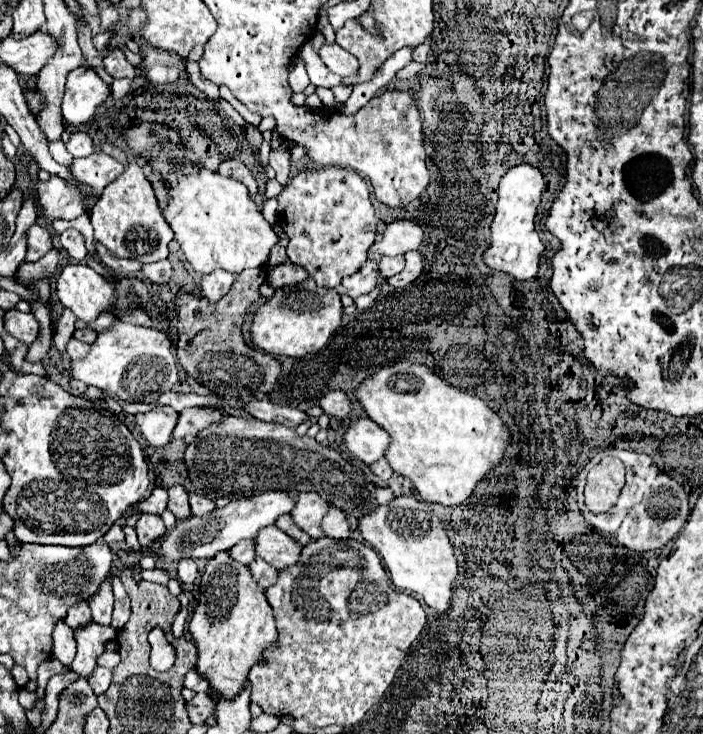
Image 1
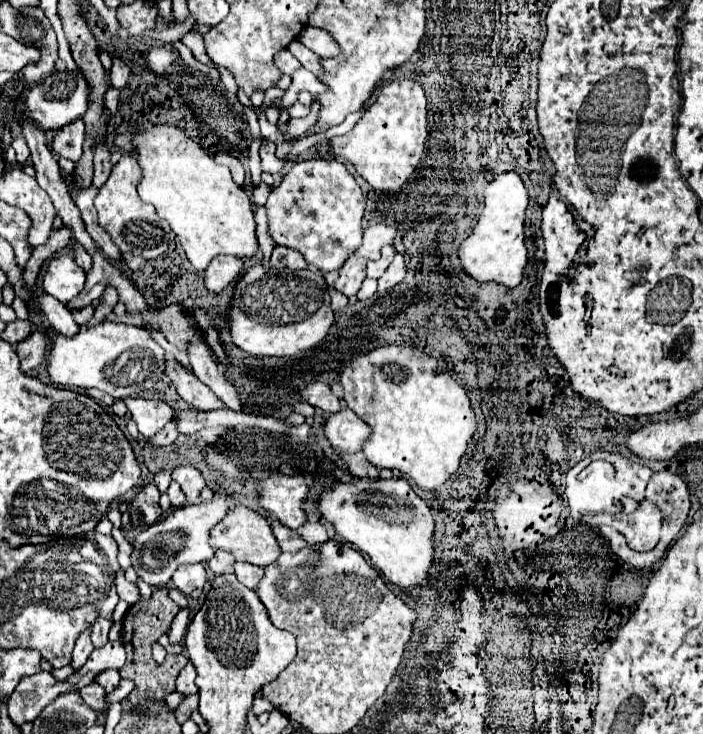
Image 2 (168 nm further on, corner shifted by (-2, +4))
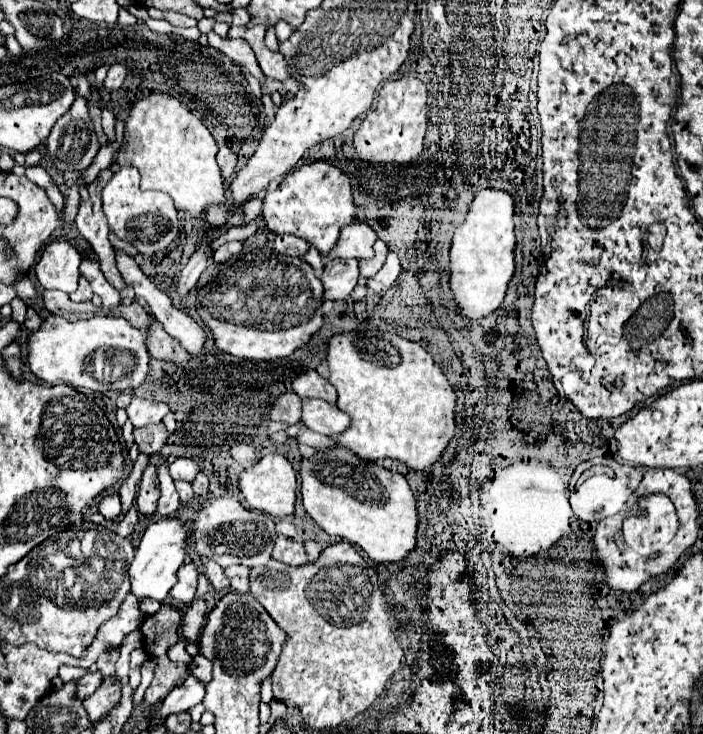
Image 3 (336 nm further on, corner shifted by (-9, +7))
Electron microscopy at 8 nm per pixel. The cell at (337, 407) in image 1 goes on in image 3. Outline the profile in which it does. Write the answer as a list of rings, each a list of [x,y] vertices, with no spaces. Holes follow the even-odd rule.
[[[305,371],[299,377],[293,379],[293,391],[301,397],[301,399],[311,399],[311,397],[319,397],[325,399],[327,403],[335,405],[337,401],[337,391],[335,387],[323,379],[317,371]]]

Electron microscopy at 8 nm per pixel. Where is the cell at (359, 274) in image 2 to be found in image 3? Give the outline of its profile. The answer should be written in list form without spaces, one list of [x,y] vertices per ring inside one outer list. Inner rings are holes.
[[[331,259],[325,263],[321,281],[323,281],[323,299],[341,301],[347,299],[353,287],[357,285],[359,267],[355,259]]]

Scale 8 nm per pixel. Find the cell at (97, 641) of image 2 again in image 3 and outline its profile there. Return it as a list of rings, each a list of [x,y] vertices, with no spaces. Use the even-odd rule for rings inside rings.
[[[115,649],[115,651],[107,651],[107,653],[103,653],[101,657],[99,657],[99,661],[97,661],[97,671],[103,675],[103,681],[107,681],[107,679],[113,679],[113,681],[117,681],[117,675],[115,675],[115,661],[119,659],[119,651]]]

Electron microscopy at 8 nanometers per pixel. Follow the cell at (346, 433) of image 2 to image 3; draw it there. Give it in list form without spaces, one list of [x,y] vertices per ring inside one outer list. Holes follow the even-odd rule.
[[[305,399],[301,407],[301,423],[321,435],[337,435],[349,427],[351,419],[323,399]]]

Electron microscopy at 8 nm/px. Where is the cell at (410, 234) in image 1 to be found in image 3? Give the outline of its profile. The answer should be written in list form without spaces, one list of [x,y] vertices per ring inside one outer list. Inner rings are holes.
[[[355,221],[339,233],[339,243],[331,249],[331,255],[325,255],[325,259],[333,257],[355,257],[355,259],[367,259],[373,257],[373,243],[377,241],[375,231],[361,221]]]

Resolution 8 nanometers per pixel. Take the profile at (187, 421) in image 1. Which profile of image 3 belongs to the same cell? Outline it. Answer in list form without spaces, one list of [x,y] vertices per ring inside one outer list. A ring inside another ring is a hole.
[[[163,423],[151,425],[151,427],[133,429],[133,441],[137,443],[139,453],[155,455],[167,443],[167,429],[165,429]]]

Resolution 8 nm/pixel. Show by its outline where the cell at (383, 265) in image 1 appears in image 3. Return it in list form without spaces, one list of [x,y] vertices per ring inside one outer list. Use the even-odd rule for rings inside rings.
[[[379,241],[379,249],[375,249],[375,255],[373,255],[371,259],[363,259],[363,265],[359,265],[359,273],[361,273],[363,277],[375,275],[375,273],[381,269],[381,265],[385,263],[387,253],[389,253],[387,245],[385,245],[383,241]]]

